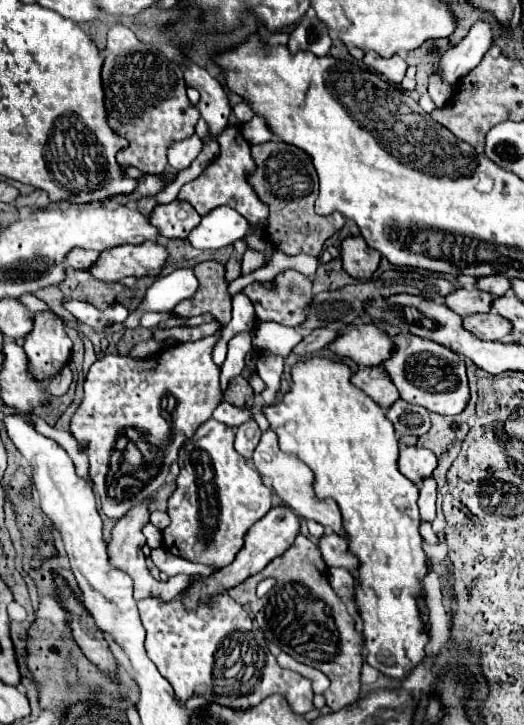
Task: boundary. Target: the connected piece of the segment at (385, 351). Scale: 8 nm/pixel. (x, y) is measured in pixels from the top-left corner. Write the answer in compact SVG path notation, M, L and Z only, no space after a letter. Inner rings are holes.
M351 324L339 332L341 334L327 346L335 356L351 358L359 366L377 366L391 356L393 342L375 324Z

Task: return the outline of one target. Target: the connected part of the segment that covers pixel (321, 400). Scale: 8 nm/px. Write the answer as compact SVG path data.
M311 358L297 362L291 370L291 376L293 386L289 394L285 394L275 406L265 406L261 412L269 420L271 430L277 434L281 450L285 454L297 456L315 474L315 494L319 498L333 498L341 510L349 552L359 560L357 578L353 584L353 600L363 626L361 634L365 638L365 660L381 674L395 680L405 680L415 666L425 664L425 646L431 640L419 608L423 598L423 578L429 572L429 558L423 550L425 540L419 534L419 488L399 472L399 448L393 424L385 418L383 408L379 408L367 394L349 382L349 366L329 358Z

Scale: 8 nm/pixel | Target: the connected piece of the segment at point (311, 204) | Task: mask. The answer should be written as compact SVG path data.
M269 140L263 144L251 146L257 172L249 176L249 184L253 184L257 196L269 206L269 224L267 224L267 238L285 254L309 254L319 256L323 250L323 244L327 238L337 234L345 218L339 212L333 212L329 216L319 216L315 212L315 200L319 194L319 178L313 166L313 160L307 152L293 144L283 144L281 140Z

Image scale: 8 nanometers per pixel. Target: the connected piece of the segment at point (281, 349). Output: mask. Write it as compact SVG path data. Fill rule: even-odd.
M259 320L253 328L253 348L259 354L279 354L289 356L295 344L299 344L303 338L303 332L291 326L283 326L277 322L263 322Z

